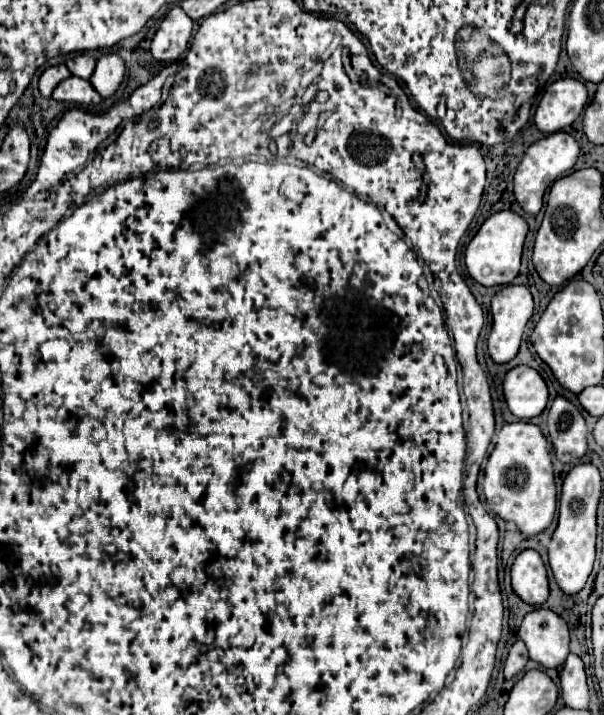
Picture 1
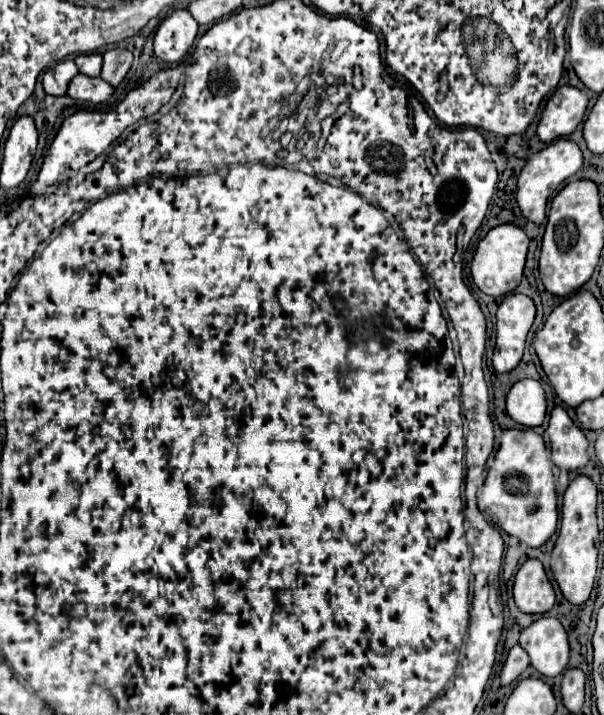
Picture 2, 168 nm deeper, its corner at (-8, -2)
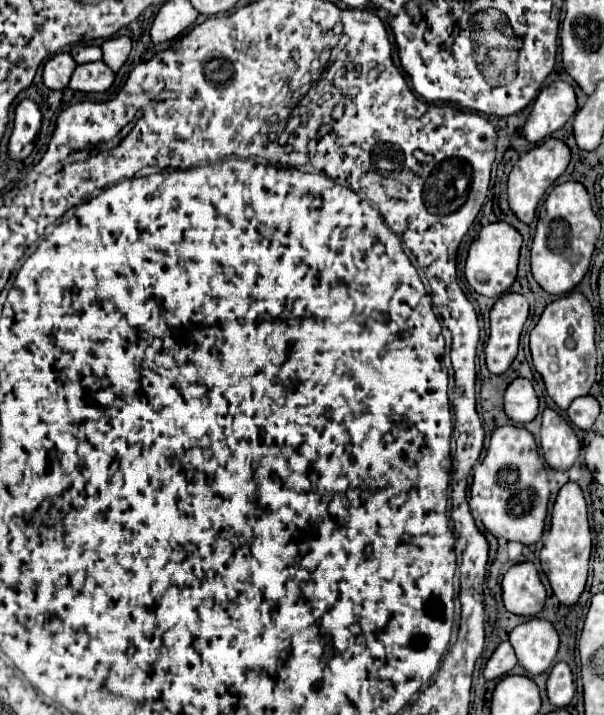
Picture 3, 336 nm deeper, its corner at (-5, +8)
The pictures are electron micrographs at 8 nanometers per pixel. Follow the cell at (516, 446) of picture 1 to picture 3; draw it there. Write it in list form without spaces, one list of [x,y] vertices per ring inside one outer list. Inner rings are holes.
[[[518,426],[496,428],[492,432],[490,446],[486,450],[484,460],[474,470],[472,486],[470,486],[470,500],[468,500],[470,508],[480,516],[484,528],[496,538],[514,540],[524,546],[536,544],[544,530],[548,498],[550,498],[550,488],[548,488],[548,478],[546,478],[546,466],[538,454],[538,446],[536,446],[532,434],[526,428],[518,428]]]

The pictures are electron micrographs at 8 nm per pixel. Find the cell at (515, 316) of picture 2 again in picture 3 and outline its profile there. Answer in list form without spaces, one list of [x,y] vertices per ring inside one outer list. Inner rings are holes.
[[[504,294],[490,310],[490,338],[486,342],[484,356],[492,374],[502,374],[510,368],[518,352],[526,318],[528,300],[522,294]]]

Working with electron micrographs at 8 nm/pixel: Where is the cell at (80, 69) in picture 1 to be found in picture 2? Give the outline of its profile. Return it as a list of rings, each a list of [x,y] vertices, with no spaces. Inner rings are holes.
[[[79,54],[75,58],[75,64],[77,64],[81,74],[99,76],[99,72],[101,72],[101,54]]]

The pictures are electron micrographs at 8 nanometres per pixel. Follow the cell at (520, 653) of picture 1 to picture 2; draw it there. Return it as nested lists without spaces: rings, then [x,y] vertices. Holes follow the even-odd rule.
[[[517,644],[509,650],[509,656],[507,656],[507,662],[503,666],[503,672],[501,672],[501,684],[503,686],[509,686],[511,682],[515,682],[519,678],[519,674],[529,666],[529,654]]]

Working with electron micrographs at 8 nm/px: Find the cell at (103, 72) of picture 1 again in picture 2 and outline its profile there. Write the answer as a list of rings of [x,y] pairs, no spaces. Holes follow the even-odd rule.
[[[111,48],[103,54],[103,70],[101,70],[101,78],[105,82],[109,82],[113,88],[119,86],[119,82],[127,76],[129,68],[133,62],[133,54],[131,50],[123,50],[123,48]]]

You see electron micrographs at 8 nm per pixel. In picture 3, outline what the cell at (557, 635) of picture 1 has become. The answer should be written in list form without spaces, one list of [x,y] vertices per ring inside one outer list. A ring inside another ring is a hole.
[[[532,618],[510,632],[510,644],[518,664],[532,676],[546,672],[558,652],[558,632],[548,620]]]

